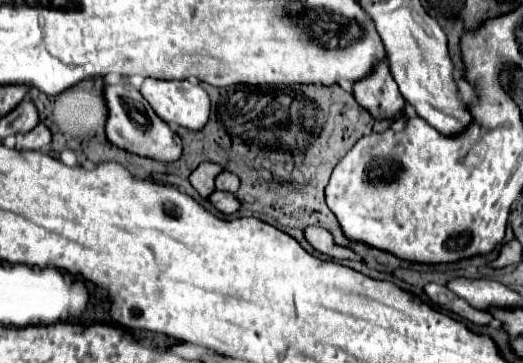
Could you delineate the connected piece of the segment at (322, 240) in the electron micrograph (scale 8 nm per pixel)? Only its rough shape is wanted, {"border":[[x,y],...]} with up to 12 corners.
{"border":[[306,227],[310,245],[336,259],[362,257],[350,247],[338,245],[330,231],[322,227]]}

